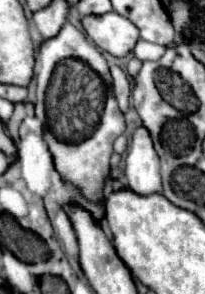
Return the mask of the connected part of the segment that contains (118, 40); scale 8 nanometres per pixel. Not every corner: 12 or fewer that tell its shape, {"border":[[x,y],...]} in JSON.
{"border":[[83,16],[87,36],[127,56],[139,30],[125,16]]}

